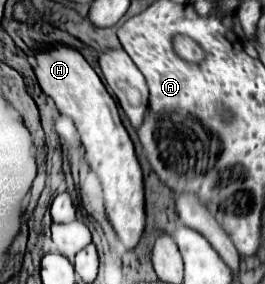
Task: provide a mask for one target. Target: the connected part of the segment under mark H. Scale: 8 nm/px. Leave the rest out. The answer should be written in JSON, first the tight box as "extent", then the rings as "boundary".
{"extent":[32,43,146,249],"boundary":[[[56,43],[44,51],[36,51],[34,57],[36,57],[36,67],[32,69],[38,79],[38,85],[46,95],[54,99],[60,113],[72,117],[80,133],[82,145],[86,149],[86,159],[100,177],[100,183],[104,189],[106,213],[116,235],[122,239],[122,243],[128,249],[134,249],[140,243],[146,227],[144,177],[134,153],[134,145],[120,121],[114,99],[102,85],[96,71],[74,47]]]}

